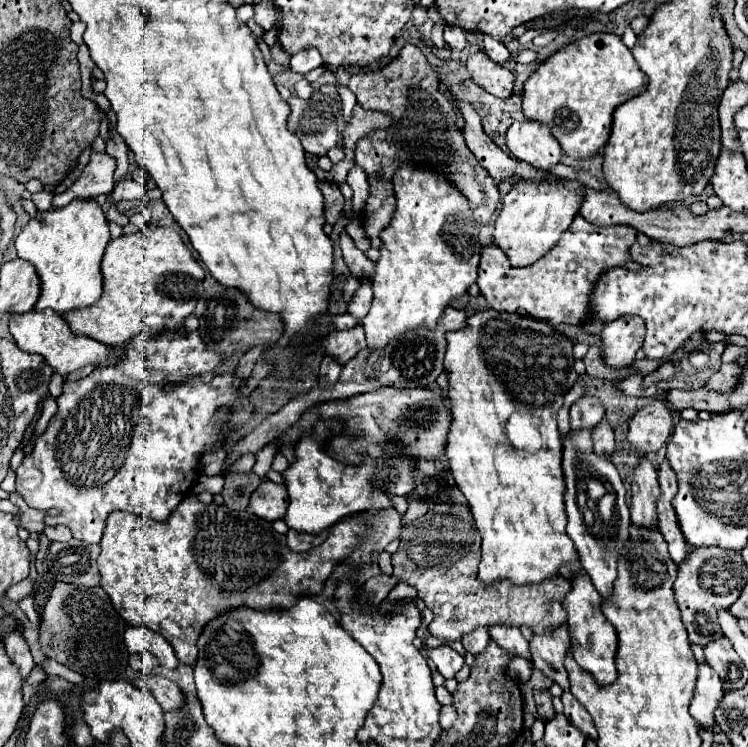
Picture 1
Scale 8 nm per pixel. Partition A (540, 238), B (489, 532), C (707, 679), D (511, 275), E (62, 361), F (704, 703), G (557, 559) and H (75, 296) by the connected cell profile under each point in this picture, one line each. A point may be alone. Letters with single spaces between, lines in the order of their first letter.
A
B G
C F
D
E
H

